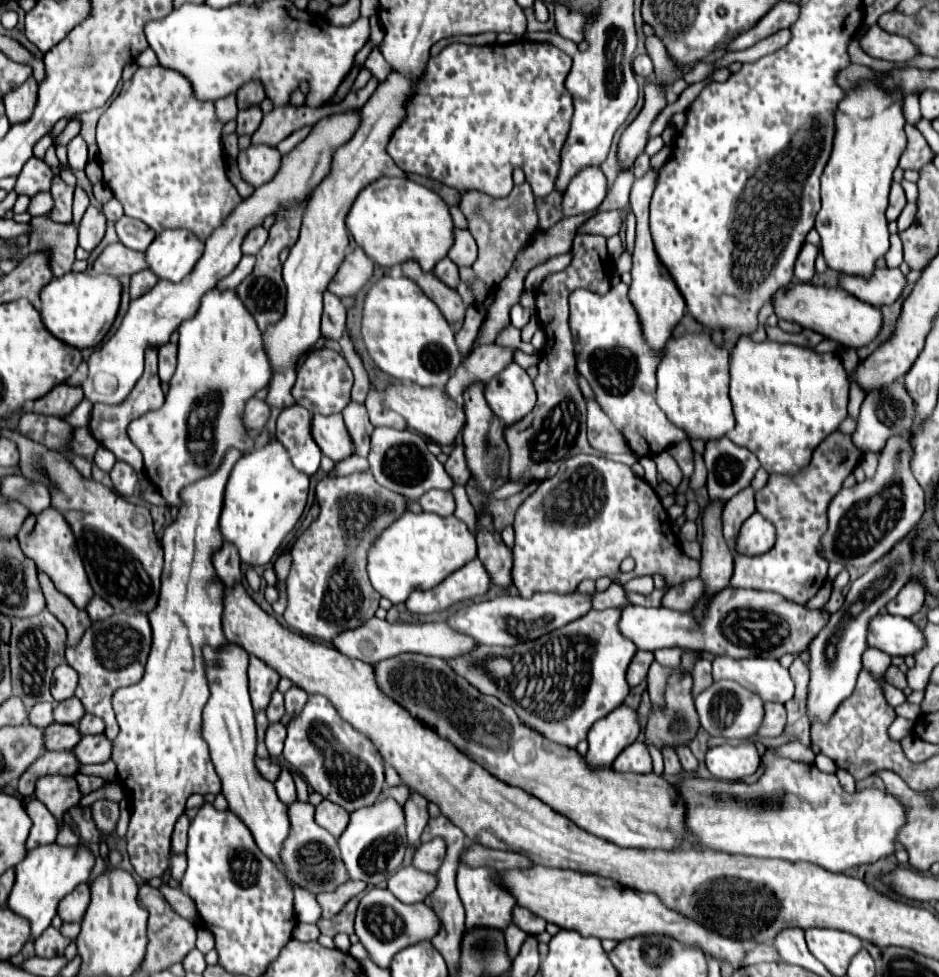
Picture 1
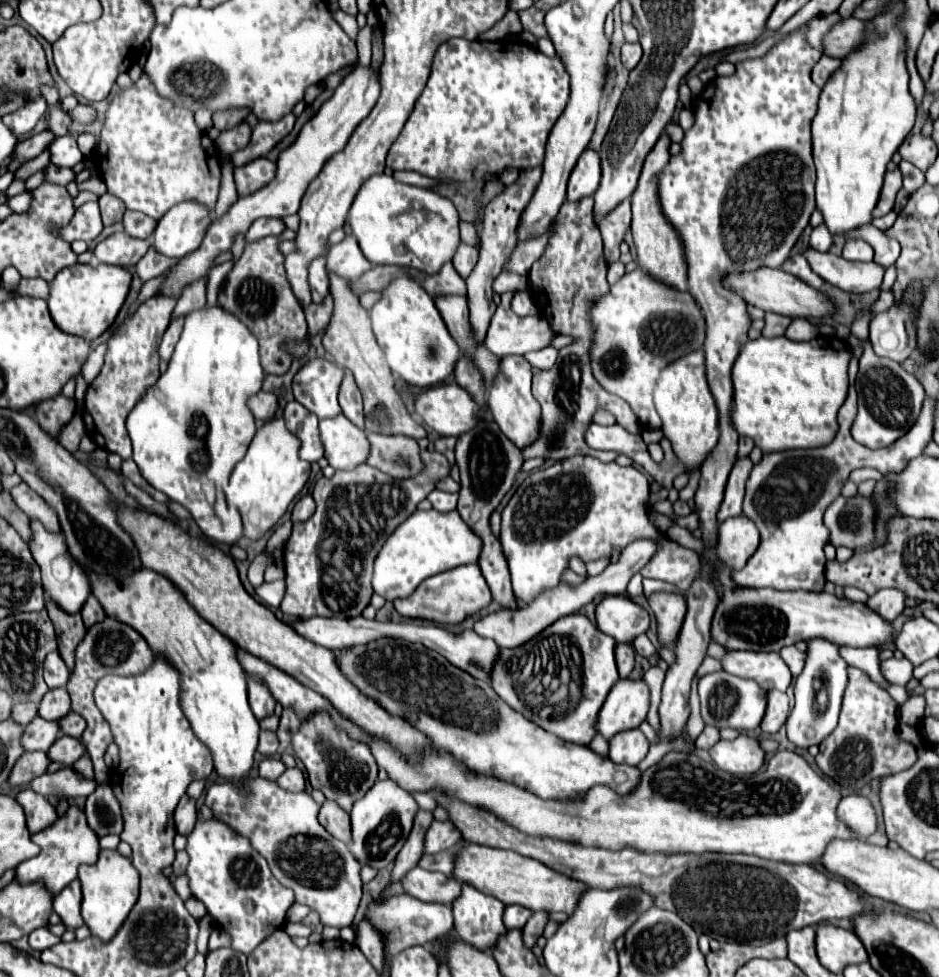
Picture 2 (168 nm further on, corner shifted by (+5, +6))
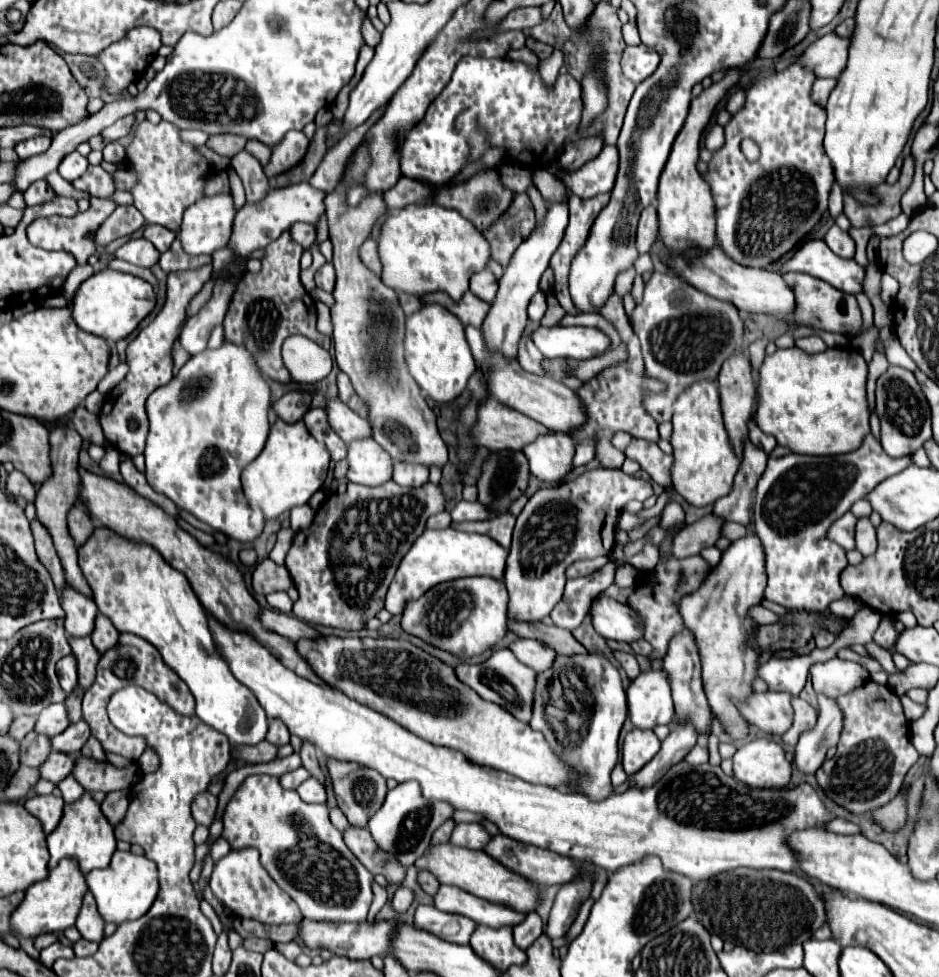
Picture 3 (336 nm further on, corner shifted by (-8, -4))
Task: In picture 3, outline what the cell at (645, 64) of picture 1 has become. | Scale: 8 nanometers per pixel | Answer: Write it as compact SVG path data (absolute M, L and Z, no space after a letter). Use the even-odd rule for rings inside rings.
M646 45L626 47L622 55L622 71L636 85L642 83L646 77L650 77L656 71L658 63L660 63L658 53Z

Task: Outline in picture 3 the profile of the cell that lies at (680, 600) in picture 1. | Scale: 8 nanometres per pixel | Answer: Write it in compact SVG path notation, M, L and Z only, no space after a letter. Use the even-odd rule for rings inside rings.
M684 629L672 637L668 643L668 651L662 659L662 671L668 675L670 687L672 687L672 697L674 697L674 707L676 707L676 719L682 721L684 717L692 719L696 723L698 733L704 733L710 723L710 707L708 699L702 689L702 677L700 677L700 653L696 649L696 641L692 637L690 629Z

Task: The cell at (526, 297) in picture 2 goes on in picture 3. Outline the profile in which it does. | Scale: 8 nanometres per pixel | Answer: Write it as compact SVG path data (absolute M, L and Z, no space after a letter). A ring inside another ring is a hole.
M538 291L532 297L530 305L528 305L528 321L530 321L530 325L540 325L544 313L546 313L546 297L544 297L542 291Z

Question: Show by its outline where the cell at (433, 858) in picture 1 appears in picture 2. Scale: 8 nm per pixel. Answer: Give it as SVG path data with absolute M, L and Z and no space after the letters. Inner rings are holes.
M433 821L425 835L425 851L427 853L447 851L457 841L461 841L461 831L451 821Z

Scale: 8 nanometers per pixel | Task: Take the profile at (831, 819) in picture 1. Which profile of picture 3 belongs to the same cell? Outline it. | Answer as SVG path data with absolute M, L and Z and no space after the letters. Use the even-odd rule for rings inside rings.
M210 617L210 629L216 637L216 645L220 653L226 657L236 679L250 687L260 701L262 709L268 717L278 717L286 723L292 735L300 739L312 741L324 755L340 759L340 761L356 761L370 769L376 769L386 779L418 781L426 799L436 799L450 803L454 809L466 809L482 815L492 821L502 835L512 837L522 843L532 843L542 849L550 849L554 853L566 855L578 863L592 863L598 869L606 869L608 873L616 873L626 865L634 865L644 857L656 855L660 857L664 869L672 873L680 873L690 877L692 881L708 879L720 871L730 871L736 867L752 867L752 869L780 869L794 871L798 867L796 851L788 845L788 837L800 829L826 829L826 825L836 819L836 815L824 805L818 797L818 791L808 783L798 783L796 787L782 789L752 789L734 777L724 775L720 767L710 763L690 765L680 761L668 769L668 773L650 787L632 787L622 795L612 793L602 801L592 801L588 795L578 791L560 791L544 785L532 785L508 773L500 773L496 769L488 769L468 761L462 753L432 745L414 733L406 731L392 719L376 713L354 699L346 697L342 691L314 685L312 681L296 675L288 667L284 667L266 647L262 647L248 633L236 633L226 629L214 617Z

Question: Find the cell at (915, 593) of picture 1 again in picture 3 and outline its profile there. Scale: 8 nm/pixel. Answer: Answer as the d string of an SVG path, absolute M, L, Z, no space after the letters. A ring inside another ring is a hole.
M884 615L876 633L874 633L874 641L880 645L880 647L890 647L896 643L896 637L898 637L898 631L894 629L894 619Z

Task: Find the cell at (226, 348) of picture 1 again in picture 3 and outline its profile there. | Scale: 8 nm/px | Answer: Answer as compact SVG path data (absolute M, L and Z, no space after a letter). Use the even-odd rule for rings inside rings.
M224 341L218 349L206 349L190 357L190 361L168 385L156 389L146 401L150 431L144 457L150 487L158 493L164 493L178 507L190 511L196 519L204 521L216 531L222 531L230 539L252 543L256 537L260 537L264 515L246 505L240 473L264 449L270 431L270 395L270 385L266 383L264 375L260 375L254 357L248 355L244 345L230 345L230 341Z

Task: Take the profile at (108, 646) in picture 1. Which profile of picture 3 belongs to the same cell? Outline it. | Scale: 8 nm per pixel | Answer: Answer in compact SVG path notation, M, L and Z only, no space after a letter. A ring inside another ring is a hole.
M120 633L118 643L100 657L98 671L96 671L96 681L84 693L82 715L84 715L84 721L92 729L92 735L102 743L104 751L122 755L130 761L138 761L140 755L144 753L144 739L142 737L128 737L128 735L120 733L110 723L110 719L106 715L106 703L108 703L110 695L116 693L118 689L126 687L126 685L144 687L146 691L158 695L162 701L166 701L170 707L174 707L182 715L194 715L194 701L192 701L192 693L188 691L184 681L180 681L180 677L172 669L168 669L168 665L164 665L160 653L152 645L148 645L148 641L144 641L136 635L130 635L130 633Z

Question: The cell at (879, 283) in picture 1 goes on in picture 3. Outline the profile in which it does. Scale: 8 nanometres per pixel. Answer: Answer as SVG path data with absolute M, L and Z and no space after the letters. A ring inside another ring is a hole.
M806 241L792 259L780 261L776 265L782 273L786 271L800 271L800 273L810 273L832 287L858 295L864 293L864 279L866 279L866 269L858 265L854 259L840 259L838 255L832 253L830 259L830 247L824 241Z

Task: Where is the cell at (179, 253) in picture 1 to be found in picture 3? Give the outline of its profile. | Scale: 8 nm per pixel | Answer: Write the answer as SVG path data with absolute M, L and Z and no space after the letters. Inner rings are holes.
M214 195L214 197L204 197L196 201L192 207L186 209L184 219L182 219L182 227L178 233L182 249L188 255L212 255L214 251L226 247L232 233L234 215L236 213L234 213L232 195Z

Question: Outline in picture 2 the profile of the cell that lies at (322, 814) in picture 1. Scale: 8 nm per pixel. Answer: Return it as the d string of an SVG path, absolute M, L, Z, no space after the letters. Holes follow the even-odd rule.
M325 801L321 811L319 811L319 821L333 837L337 837L343 843L351 843L351 819L349 819L349 813L343 811L337 803Z

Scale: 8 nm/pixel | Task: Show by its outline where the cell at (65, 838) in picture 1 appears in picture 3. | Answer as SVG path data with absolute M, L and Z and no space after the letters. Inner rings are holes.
M70 775L70 777L66 777L64 781L60 781L58 783L58 789L62 791L62 799L66 801L66 803L74 803L76 799L80 799L82 795L84 795L84 789L78 785L78 781Z

